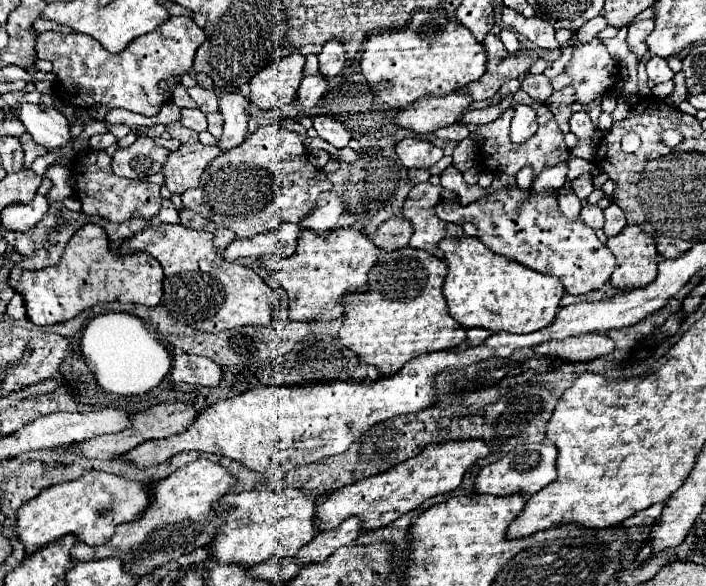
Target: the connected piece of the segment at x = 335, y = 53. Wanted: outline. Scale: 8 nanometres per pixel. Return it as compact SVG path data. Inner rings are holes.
M340 39L326 41L318 61L320 61L320 73L324 77L330 79L330 77L338 75L342 71L342 67L344 67L344 61L346 61L346 51L344 51L342 41Z

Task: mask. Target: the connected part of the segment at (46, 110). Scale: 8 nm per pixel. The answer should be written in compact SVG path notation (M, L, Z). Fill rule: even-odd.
M22 103L18 107L18 119L24 123L32 139L44 145L48 151L66 145L70 139L70 123L54 107Z

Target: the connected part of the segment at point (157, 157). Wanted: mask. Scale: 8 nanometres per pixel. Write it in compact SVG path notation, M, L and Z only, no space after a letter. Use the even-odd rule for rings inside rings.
M140 135L130 147L114 153L114 173L120 177L141 180L158 173L168 161L170 151L154 143L152 137Z

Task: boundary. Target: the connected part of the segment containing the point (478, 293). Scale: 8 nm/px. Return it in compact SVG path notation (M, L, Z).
M444 237L438 247L448 263L448 275L442 291L448 303L448 313L464 329L482 327L492 333L532 333L554 321L564 295L564 285L558 277L536 273L518 261L492 253L478 237Z

